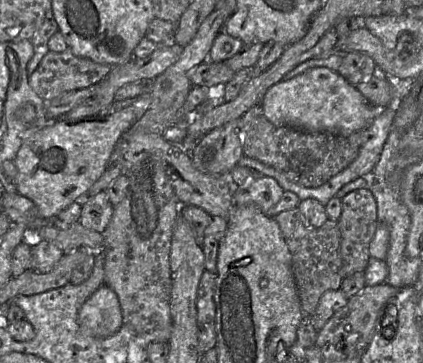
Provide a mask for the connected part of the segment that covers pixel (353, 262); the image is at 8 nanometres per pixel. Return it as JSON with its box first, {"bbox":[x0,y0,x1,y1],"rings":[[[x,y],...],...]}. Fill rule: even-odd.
{"bbox":[338,188,378,278],"rings":[[[360,188],[346,194],[341,199],[342,213],[338,221],[341,242],[340,255],[342,259],[341,277],[345,278],[357,272],[364,272],[368,261],[369,245],[378,226],[377,202],[369,188]]]}

